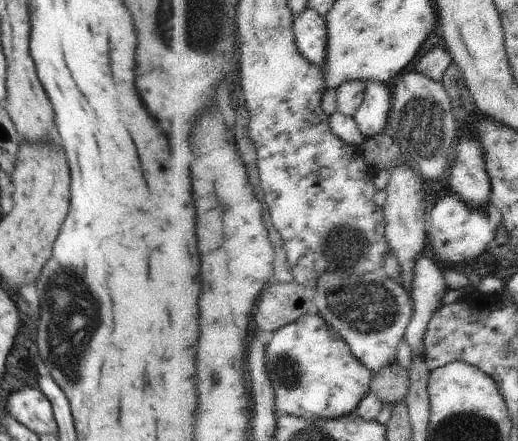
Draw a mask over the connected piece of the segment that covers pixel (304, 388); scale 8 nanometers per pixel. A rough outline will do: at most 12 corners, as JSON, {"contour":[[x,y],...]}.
{"contour":[[318,310],[267,348],[278,409],[355,414],[375,373]]}

